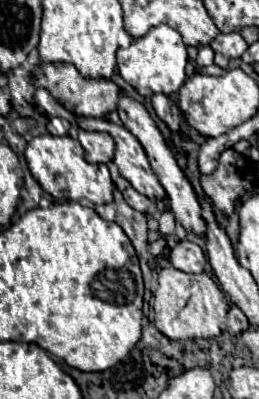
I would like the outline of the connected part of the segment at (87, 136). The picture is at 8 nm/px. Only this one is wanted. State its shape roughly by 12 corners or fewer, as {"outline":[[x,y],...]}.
{"outline":[[79,129],[89,163],[109,163],[115,141],[109,133]]}

